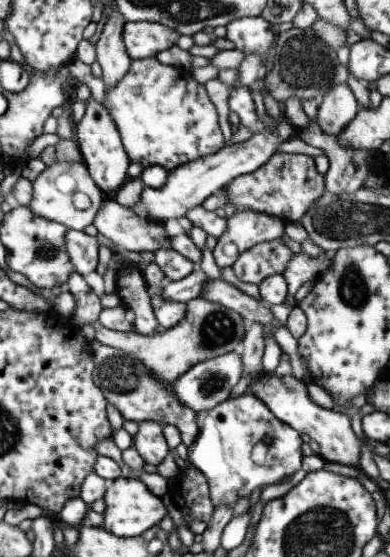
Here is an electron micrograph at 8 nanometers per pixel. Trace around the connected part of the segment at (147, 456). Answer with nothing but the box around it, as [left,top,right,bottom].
[132,422,169,466]

